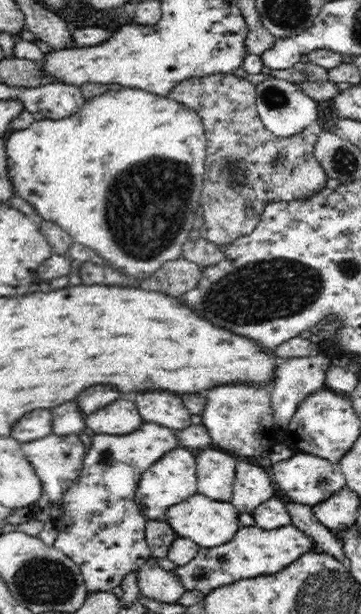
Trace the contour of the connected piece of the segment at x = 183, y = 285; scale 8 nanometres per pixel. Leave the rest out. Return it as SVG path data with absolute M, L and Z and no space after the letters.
M185 258L166 261L153 276L148 286L154 292L168 292L168 296L180 296L198 287L202 278L202 267Z

